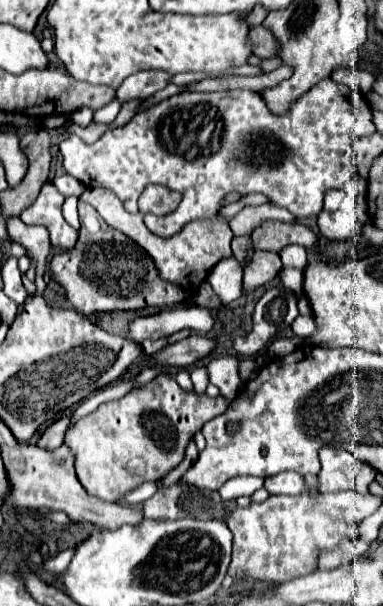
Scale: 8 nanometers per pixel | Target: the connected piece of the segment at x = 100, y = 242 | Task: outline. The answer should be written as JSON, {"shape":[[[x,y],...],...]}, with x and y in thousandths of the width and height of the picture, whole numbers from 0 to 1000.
{"shape":[[[206,333],[211,383],[201,406],[191,413],[144,419],[128,432],[138,459],[170,475],[175,495],[191,508],[238,521],[253,515],[300,515],[300,512],[368,512],[368,508],[441,508],[478,502],[493,488],[467,472],[420,465],[410,446],[399,446],[394,426],[363,413],[326,386],[295,380],[227,333]]]}

